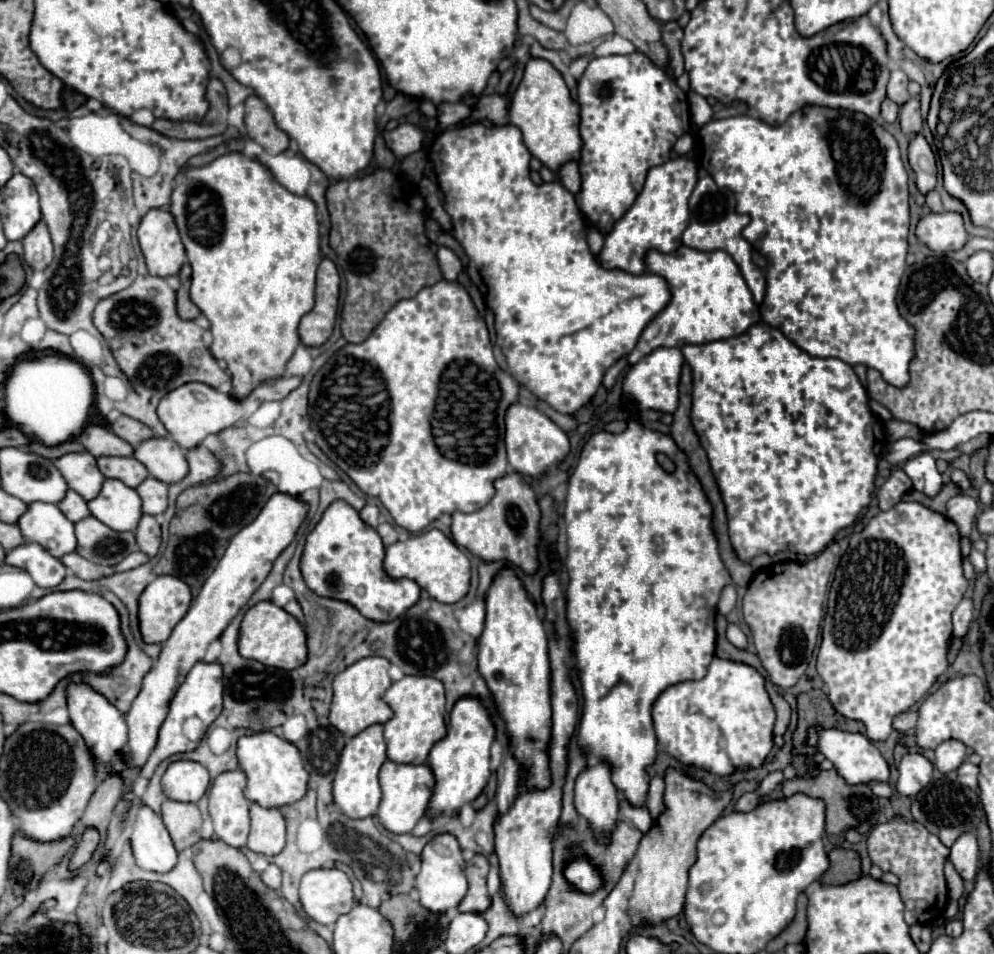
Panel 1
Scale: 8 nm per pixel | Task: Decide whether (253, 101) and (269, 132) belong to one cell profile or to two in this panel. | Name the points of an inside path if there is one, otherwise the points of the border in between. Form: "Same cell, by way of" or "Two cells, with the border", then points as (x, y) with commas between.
Same cell, by way of (263, 116)

